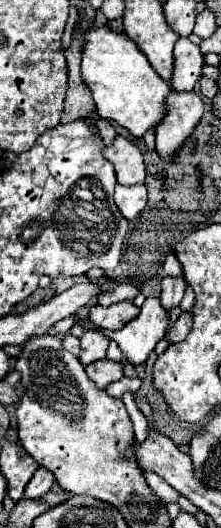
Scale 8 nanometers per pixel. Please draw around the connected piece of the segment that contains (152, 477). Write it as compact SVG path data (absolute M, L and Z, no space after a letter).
M145 471L145 479L147 479L147 483L151 485L151 489L153 489L163 501L177 501L177 499L179 499L179 493L173 491L157 473Z

